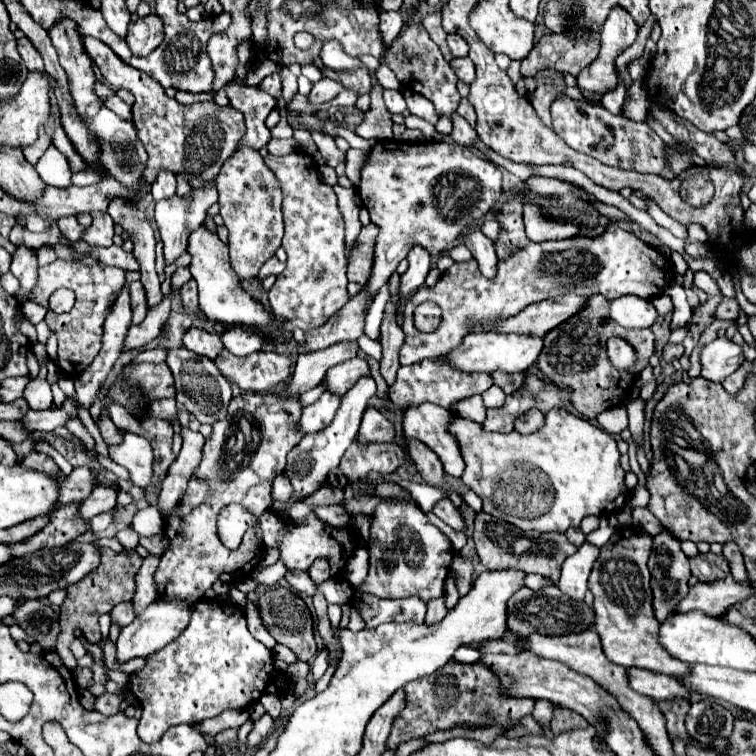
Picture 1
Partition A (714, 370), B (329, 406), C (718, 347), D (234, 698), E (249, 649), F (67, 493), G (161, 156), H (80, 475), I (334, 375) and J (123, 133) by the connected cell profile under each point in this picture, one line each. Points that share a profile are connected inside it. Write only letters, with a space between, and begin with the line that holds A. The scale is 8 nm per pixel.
A C
B
D E
F H
G
I
J

